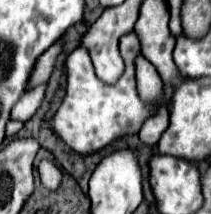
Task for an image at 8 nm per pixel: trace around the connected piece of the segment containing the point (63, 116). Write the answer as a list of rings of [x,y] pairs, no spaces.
[[[136,33],[124,35],[120,39],[120,55],[124,59],[124,73],[114,85],[102,83],[90,59],[90,51],[86,47],[78,47],[66,61],[66,95],[52,117],[54,131],[62,137],[62,141],[80,155],[90,155],[100,151],[110,141],[124,137],[124,133],[138,133],[140,123],[152,113],[152,107],[142,103],[136,93],[134,81],[134,59],[140,53],[140,41]]]

